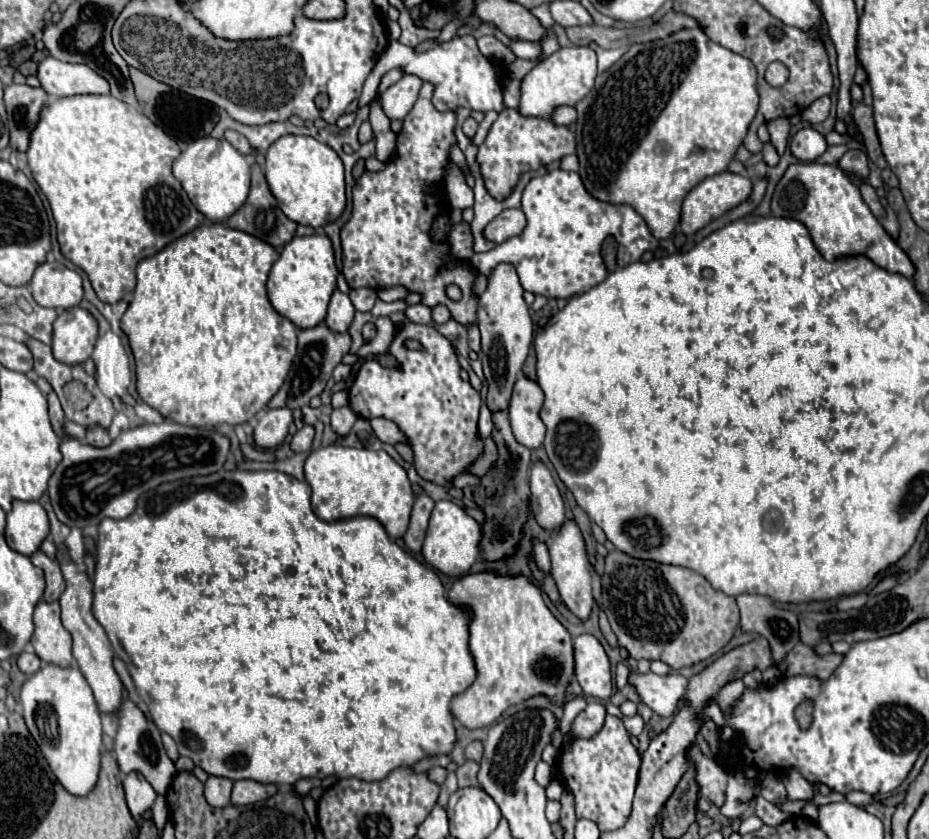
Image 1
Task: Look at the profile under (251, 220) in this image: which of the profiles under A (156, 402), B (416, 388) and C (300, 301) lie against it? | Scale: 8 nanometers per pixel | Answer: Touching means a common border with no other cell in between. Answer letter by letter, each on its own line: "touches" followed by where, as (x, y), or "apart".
A: touches (252, 236)
B: apart
C: touches (286, 243)

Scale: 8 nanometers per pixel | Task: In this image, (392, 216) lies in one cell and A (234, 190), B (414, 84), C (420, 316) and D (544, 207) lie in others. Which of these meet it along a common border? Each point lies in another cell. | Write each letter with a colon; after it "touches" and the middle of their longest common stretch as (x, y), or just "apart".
A: apart
B: touches (415, 102)
C: touches (425, 305)
D: touches (474, 267)

